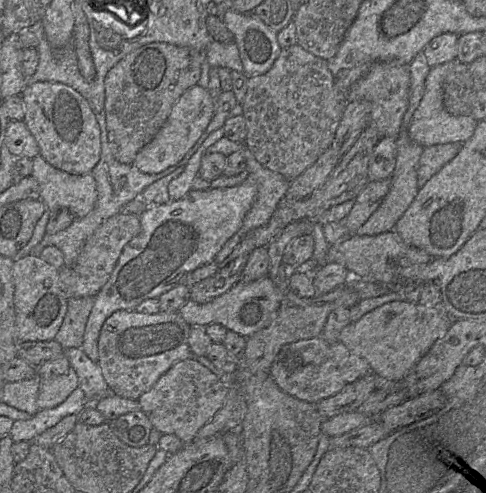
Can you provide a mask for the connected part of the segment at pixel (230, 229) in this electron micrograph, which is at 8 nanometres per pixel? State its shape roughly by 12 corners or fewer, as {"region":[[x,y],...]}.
{"region":[[239,186],[150,205],[94,297],[81,350],[105,320],[214,261],[257,197]]}

